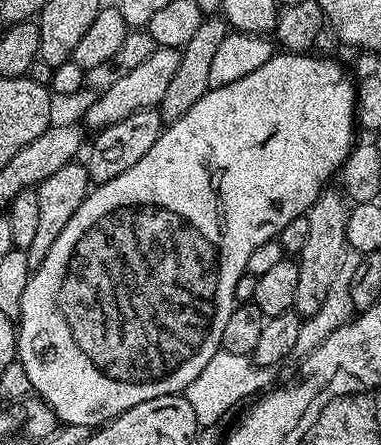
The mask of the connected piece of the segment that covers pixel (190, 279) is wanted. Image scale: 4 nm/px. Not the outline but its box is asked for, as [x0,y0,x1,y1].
[17,52,356,428]

